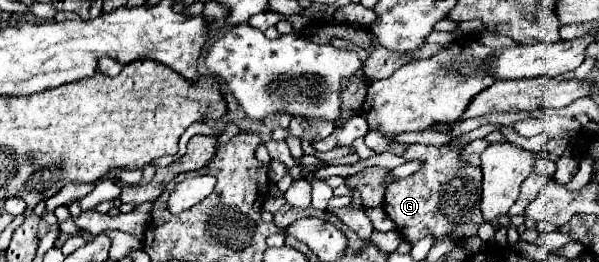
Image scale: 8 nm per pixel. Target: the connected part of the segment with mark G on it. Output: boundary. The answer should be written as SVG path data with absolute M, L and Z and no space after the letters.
M411 144L405 152L405 160L419 160L421 168L397 182L391 182L387 186L385 192L385 212L389 214L389 218L397 224L397 230L409 240L409 242L417 242L419 238L433 234L437 240L443 236L453 234L455 238L469 238L477 234L477 226L483 222L481 218L481 210L479 210L479 202L481 202L481 170L477 166L467 166L467 162L461 160L461 152L463 152L465 144L461 146L423 146L423 144Z

